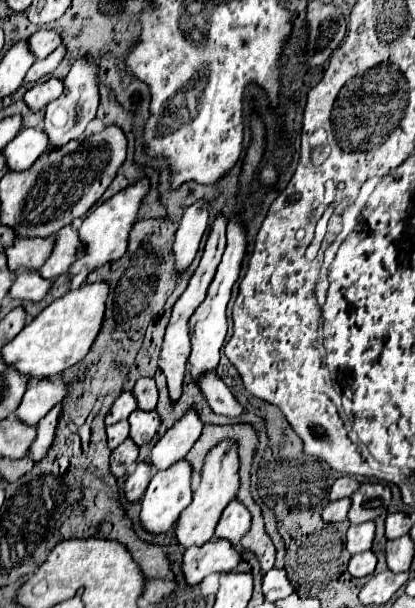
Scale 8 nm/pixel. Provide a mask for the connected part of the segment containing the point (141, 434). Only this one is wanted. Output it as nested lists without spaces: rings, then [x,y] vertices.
[[[135,410],[135,412],[129,416],[129,426],[131,426],[129,438],[131,438],[137,446],[143,446],[143,444],[147,444],[147,442],[155,436],[159,424],[161,424],[161,420],[159,420],[159,416],[157,416],[155,410],[151,410],[151,412]]]

